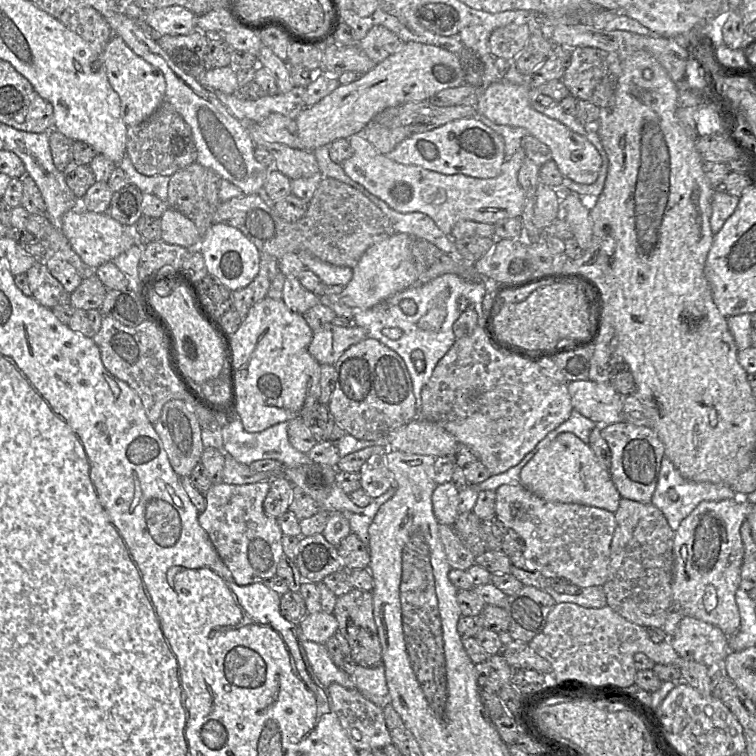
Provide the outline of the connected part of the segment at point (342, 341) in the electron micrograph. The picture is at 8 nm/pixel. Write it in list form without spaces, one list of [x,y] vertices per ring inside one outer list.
[[[328,323],[314,331],[308,352],[320,364],[334,365],[345,350],[367,338],[362,327],[340,327]]]

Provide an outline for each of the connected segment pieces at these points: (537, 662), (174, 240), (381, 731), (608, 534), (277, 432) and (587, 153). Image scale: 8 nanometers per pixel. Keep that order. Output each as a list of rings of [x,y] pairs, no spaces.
[[[512,641],[503,646],[501,655],[513,670],[535,670],[551,677],[551,664],[539,656],[528,643]]]
[[[167,208],[160,217],[161,238],[168,244],[175,244],[194,251],[202,238],[196,225],[185,215],[173,208]]]
[[[332,683],[327,690],[338,720],[356,750],[383,749],[392,743],[383,708],[365,698],[356,688]]]
[[[520,483],[501,485],[495,493],[495,516],[522,537],[522,555],[528,564],[546,578],[564,578],[581,588],[605,584],[616,527],[612,512],[582,504],[548,502]]]
[[[237,411],[229,415],[230,422],[222,427],[223,449],[239,463],[249,465],[254,461],[273,459],[281,462],[285,468],[295,468],[304,464],[312,463],[307,453],[302,453],[294,448],[288,439],[288,426],[290,421],[275,424],[262,432],[249,433],[243,428]]]
[[[505,79],[498,80],[481,93],[477,112],[497,124],[525,128],[530,135],[550,149],[552,160],[563,177],[584,185],[593,184],[599,176],[602,164],[602,158],[596,147],[586,136],[573,132],[559,121],[535,110],[531,105],[529,92],[530,87],[527,85],[515,84]]]

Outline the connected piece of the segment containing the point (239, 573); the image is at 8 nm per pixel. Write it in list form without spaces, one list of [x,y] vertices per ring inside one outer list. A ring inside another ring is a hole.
[[[270,481],[251,484],[213,484],[204,494],[206,508],[198,515],[200,526],[206,531],[217,554],[238,585],[262,583],[276,575],[283,557],[283,532],[277,519],[268,516],[263,508]]]

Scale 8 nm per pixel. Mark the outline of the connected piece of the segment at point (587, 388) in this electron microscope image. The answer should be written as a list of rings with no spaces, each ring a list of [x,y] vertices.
[[[590,380],[567,382],[573,409],[596,423],[597,427],[624,422],[623,397],[609,382],[597,383]]]

